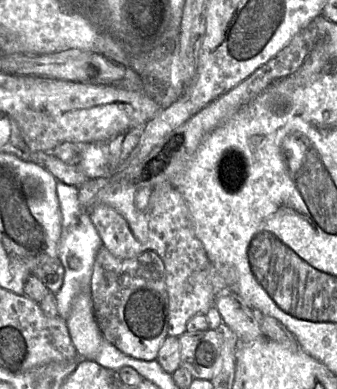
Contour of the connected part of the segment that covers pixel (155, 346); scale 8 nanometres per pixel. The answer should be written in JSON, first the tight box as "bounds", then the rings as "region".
{"bounds":[91,246,169,360],"region":[[[101,246],[92,270],[91,295],[103,338],[135,359],[155,360],[168,336],[169,301],[165,280],[164,264],[155,252],[149,250],[133,258],[121,259]]]}

